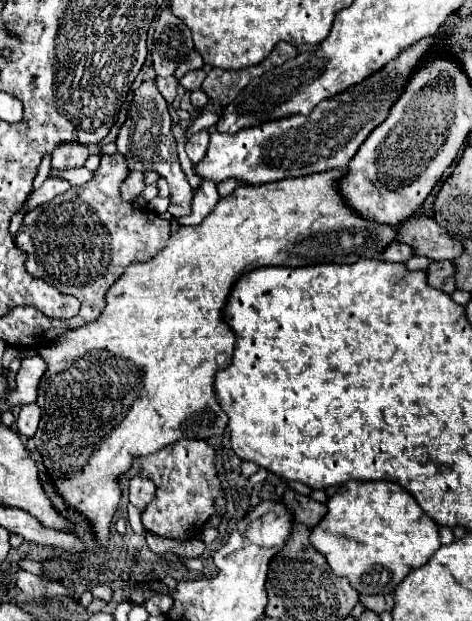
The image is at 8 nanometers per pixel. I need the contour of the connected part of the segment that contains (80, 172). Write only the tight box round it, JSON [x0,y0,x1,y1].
[50,167,90,187]

